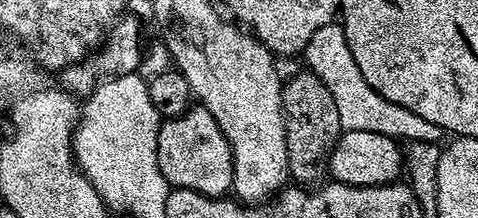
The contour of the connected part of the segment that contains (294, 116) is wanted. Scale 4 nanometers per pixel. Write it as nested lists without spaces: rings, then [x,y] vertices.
[[[302,72],[282,85],[281,103],[285,117],[290,179],[297,184],[320,183],[326,177],[329,154],[333,150],[333,145],[343,133],[335,100],[331,92],[327,92],[327,84],[323,84],[319,76]]]

